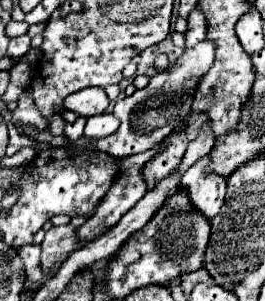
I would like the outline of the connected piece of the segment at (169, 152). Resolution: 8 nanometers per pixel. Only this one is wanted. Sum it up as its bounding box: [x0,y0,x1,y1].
[143,113,209,189]

